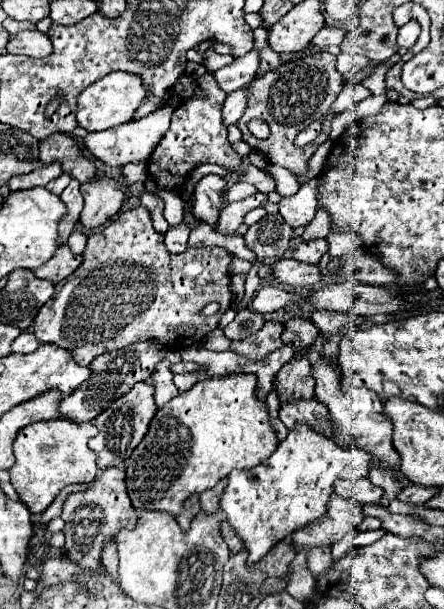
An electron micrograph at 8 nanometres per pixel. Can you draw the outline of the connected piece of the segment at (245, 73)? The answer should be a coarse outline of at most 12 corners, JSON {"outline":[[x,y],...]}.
{"outline":[[257,50],[213,72],[221,90],[247,86],[259,68]]}

